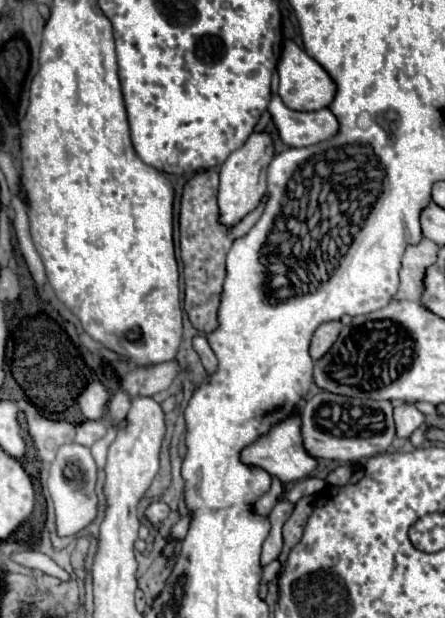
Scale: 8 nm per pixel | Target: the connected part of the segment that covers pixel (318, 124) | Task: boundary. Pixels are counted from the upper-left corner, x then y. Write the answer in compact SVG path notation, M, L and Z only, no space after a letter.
M279 95L271 97L269 111L279 129L279 137L289 147L309 147L327 141L337 135L339 121L329 109L319 109L311 113L293 111L283 105Z

